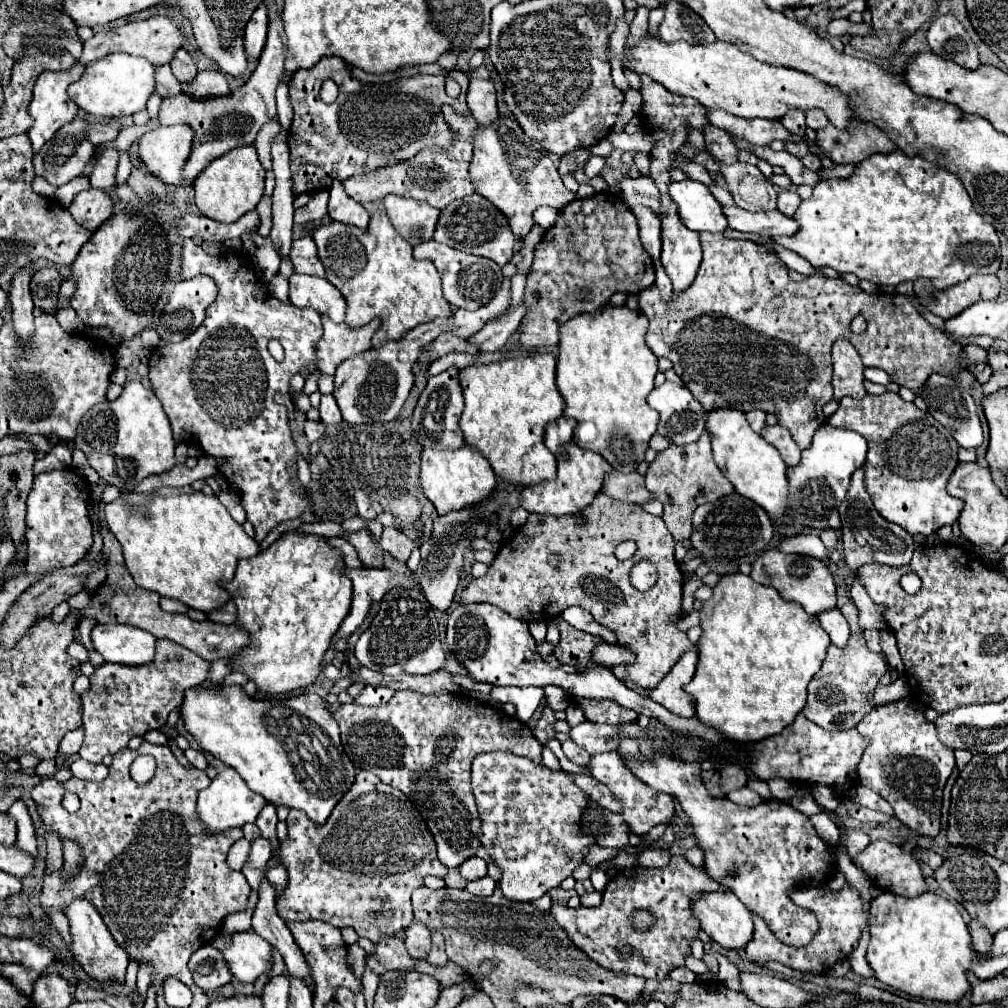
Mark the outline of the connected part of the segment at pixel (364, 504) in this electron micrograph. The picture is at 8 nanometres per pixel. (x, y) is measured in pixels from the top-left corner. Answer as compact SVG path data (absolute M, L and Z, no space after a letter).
M355 490L353 494L355 503L357 505L358 515L366 520L372 520L377 517L377 513L372 508L369 499L364 491Z

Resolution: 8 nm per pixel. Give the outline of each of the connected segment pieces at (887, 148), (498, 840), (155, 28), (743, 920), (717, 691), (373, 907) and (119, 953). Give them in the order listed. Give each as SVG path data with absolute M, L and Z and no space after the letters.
M833 123L817 131L817 145L833 163L861 163L873 153L891 153L895 143L875 125L859 123L857 127L839 131Z
M507 751L479 753L471 765L471 787L481 819L479 841L493 863L503 871L499 887L507 899L533 901L545 895L583 863L587 847L597 843L597 835L609 833L607 821L599 815L601 805L589 795L581 793L581 789L571 781L569 773L563 769L551 771L543 763L533 763Z
M149 17L145 21L135 21L135 23L125 23L107 31L99 31L93 35L93 39L85 41L85 49L83 49L83 57L79 59L83 65L89 65L91 61L105 57L109 53L121 51L121 53L129 53L135 57L143 57L147 61L151 61L151 65L165 65L173 59L175 51L179 47L183 47L183 33L181 29L167 17Z
M715 891L715 893L697 893L691 899L693 915L699 919L701 929L719 945L727 949L743 949L753 937L753 915L751 911L731 893L731 891Z
M723 575L713 587L713 597L701 607L701 637L697 643L699 661L695 677L685 691L697 701L697 717L719 729L727 739L739 743L755 743L779 735L801 713L807 701L807 685L821 669L829 635L823 631L815 615L803 611L795 601L785 601L775 587L759 585L749 575Z
M359 771L351 789L343 795L339 805L331 811L325 825L311 825L305 813L295 809L287 817L289 835L281 843L281 863L289 871L289 885L277 899L277 911L283 921L327 921L339 929L353 927L359 937L367 937L377 943L381 937L389 937L399 929L409 927L413 921L411 893L423 887L427 875L445 877L447 867L437 859L435 839L427 829L421 813L411 801L391 785L385 785L375 773Z
M77 899L73 901L67 911L65 911L69 923L71 923L71 933L73 933L73 953L75 953L75 961L81 965L81 969L95 981L103 983L103 985L113 985L113 983L123 983L125 981L125 973L127 973L127 965L129 965L129 957L125 953L123 947L117 945L117 941L111 937L111 933L107 931L107 927L103 925L103 919L99 917L97 909L91 907L89 901L85 899Z

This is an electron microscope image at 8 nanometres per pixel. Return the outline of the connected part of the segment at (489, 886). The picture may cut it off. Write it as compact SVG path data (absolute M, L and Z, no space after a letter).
M483 877L483 879L479 879L479 881L469 881L469 883L467 883L467 887L465 887L465 891L473 893L473 895L487 897L487 895L491 895L491 893L493 893L495 885L497 885L497 883L495 883L491 877Z

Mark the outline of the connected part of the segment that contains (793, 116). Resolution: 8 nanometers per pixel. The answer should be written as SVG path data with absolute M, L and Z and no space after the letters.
M791 109L783 119L781 119L783 127L793 133L793 135L799 135L799 137L805 137L805 113L799 111L799 109Z

